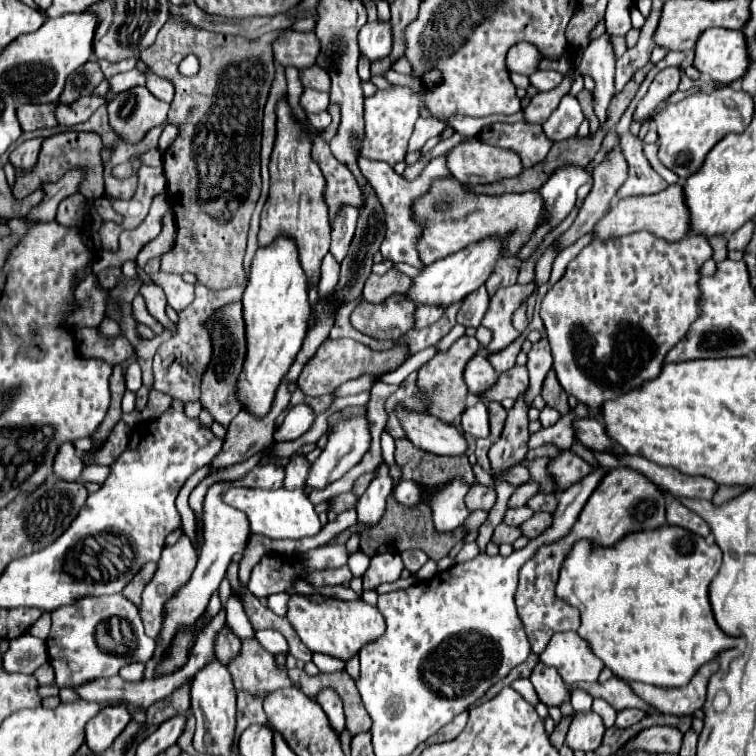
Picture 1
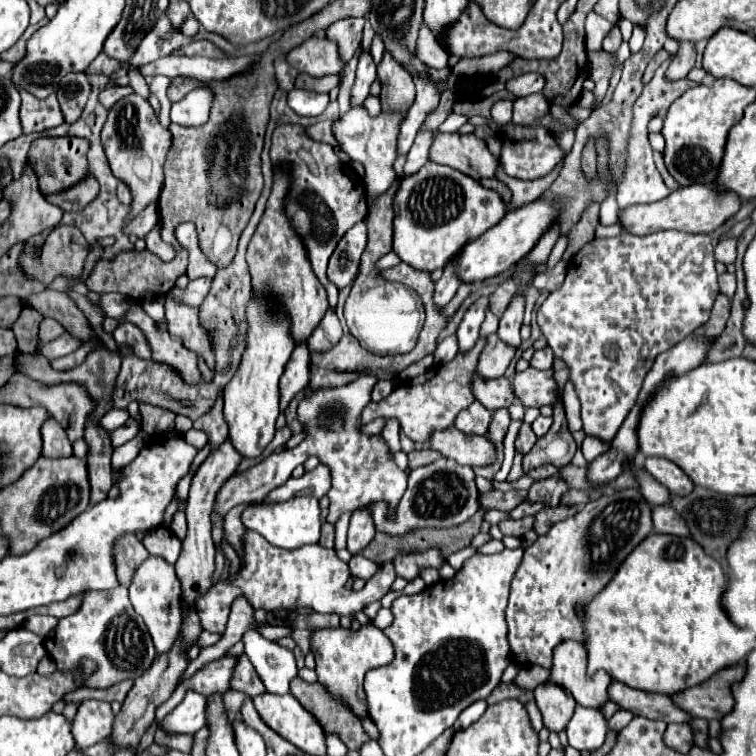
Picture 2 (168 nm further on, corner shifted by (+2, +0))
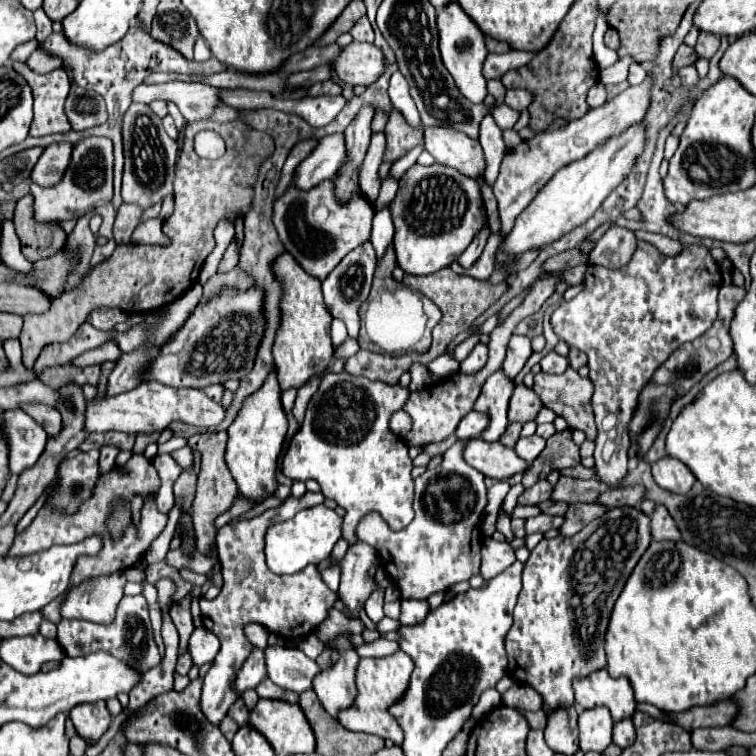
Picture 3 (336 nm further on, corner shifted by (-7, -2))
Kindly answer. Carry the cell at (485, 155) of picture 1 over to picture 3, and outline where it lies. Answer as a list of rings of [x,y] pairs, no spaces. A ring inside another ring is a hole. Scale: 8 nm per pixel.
[[[424,127],[424,149],[446,167],[478,179],[484,173],[484,153],[478,141],[450,127]]]

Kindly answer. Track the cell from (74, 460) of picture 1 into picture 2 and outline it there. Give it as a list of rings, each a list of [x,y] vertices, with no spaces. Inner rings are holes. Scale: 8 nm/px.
[[[51,417],[41,427],[43,435],[43,455],[49,459],[61,459],[61,457],[73,457],[73,447],[69,443],[69,437],[65,429]]]

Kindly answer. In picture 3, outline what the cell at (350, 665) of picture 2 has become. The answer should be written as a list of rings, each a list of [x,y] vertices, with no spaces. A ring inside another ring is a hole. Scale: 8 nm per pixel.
[[[402,651],[396,653],[394,657],[384,657],[384,659],[360,659],[358,677],[356,677],[358,701],[354,701],[354,705],[350,709],[346,709],[346,713],[338,713],[338,723],[344,729],[376,735],[382,739],[392,739],[394,745],[402,745],[402,741],[404,741],[402,729],[396,723],[396,719],[388,713],[388,707],[402,699],[402,695],[408,689],[412,671],[414,671],[414,663]]]

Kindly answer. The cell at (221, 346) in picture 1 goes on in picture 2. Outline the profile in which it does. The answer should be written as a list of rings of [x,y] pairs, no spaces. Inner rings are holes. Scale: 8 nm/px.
[[[219,395],[215,399],[215,405],[205,415],[201,415],[193,423],[193,427],[203,429],[209,435],[209,443],[213,449],[217,449],[229,437],[229,427],[227,427],[227,421],[223,417],[223,395]]]

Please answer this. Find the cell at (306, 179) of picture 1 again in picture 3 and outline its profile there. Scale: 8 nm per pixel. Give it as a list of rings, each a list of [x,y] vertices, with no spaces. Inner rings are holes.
[[[284,253],[274,263],[274,273],[282,277],[284,297],[282,297],[282,329],[278,329],[278,337],[274,343],[274,361],[276,375],[282,391],[300,389],[314,375],[322,375],[332,363],[332,341],[330,341],[330,323],[332,317],[326,313],[326,305],[322,301],[322,283],[314,281],[294,259]]]

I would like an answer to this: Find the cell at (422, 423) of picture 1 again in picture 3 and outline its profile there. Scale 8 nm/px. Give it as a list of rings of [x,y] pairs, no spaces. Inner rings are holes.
[[[470,439],[464,449],[464,459],[486,477],[504,481],[516,473],[524,473],[530,465],[516,455],[514,449],[502,443],[486,443],[482,439]]]

